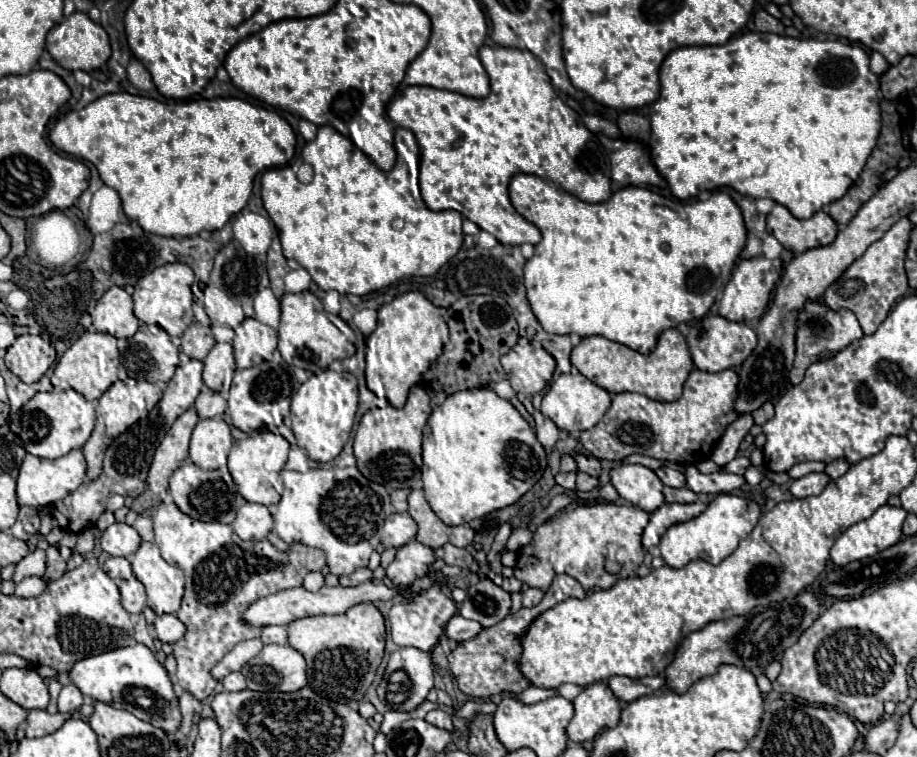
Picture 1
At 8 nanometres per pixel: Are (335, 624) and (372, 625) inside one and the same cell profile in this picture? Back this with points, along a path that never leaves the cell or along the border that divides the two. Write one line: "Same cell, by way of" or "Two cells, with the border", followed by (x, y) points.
Same cell, by way of (372, 628)

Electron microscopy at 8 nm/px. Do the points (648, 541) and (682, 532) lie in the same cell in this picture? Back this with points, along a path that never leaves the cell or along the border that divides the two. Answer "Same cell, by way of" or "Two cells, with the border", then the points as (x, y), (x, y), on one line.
Two cells, with the border (656, 548), (660, 543), (660, 538), (667, 532), (667, 529), (670, 529), (677, 523), (684, 523), (698, 517), (705, 511), (708, 505)

